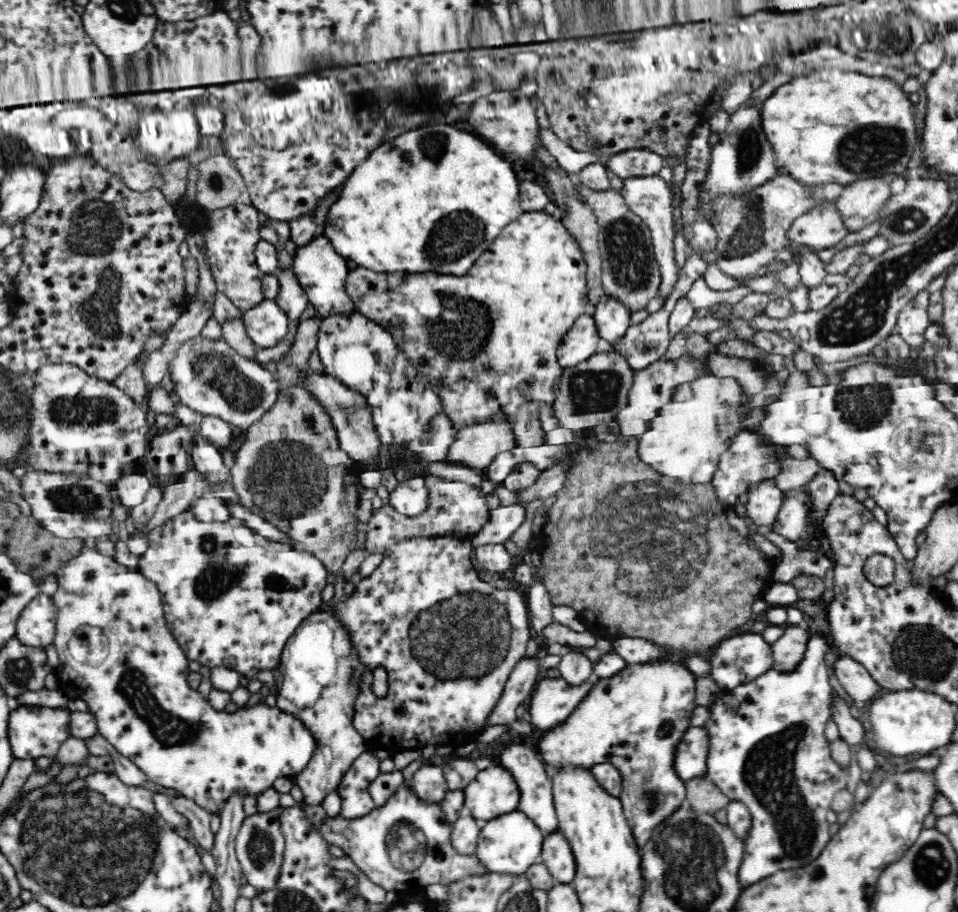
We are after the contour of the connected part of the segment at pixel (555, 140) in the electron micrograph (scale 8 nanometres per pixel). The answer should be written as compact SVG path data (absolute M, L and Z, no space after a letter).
M540 128L542 143L554 155L559 165L567 174L575 175L580 169L590 163L606 163L606 158L594 152L578 151L568 145L566 141L554 134L551 129Z

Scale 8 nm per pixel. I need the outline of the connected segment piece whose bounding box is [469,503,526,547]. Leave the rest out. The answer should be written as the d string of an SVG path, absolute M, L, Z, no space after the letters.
M520 504L499 506L490 512L488 522L469 538L473 547L486 544L503 544L526 518L526 509Z

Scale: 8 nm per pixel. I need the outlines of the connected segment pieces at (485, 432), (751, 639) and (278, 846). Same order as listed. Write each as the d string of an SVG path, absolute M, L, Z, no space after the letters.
M501 416L493 417L492 421L485 421L482 424L473 424L467 427L458 426L453 437L453 443L448 445L444 462L482 472L489 468L497 454L515 446L511 424Z
M744 629L742 634L726 638L718 643L718 647L710 658L713 669L711 676L723 692L732 692L736 686L746 684L773 668L771 645L762 639L759 633Z
M282 808L257 811L246 815L235 838L235 854L240 863L244 878L257 890L263 891L276 884L282 861L284 860L285 842L280 835L280 814Z

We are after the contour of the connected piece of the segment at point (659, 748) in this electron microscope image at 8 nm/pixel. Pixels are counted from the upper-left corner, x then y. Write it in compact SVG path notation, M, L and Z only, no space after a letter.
M670 656L643 663L626 662L621 671L612 676L595 679L574 712L564 722L545 730L538 746L535 746L536 754L546 770L552 770L556 775L568 771L568 768L587 768L590 771L596 764L614 766L622 777L622 791L618 797L640 849L648 843L652 832L661 822L672 816L672 812L687 806L686 784L677 776L674 762L678 746L692 727L691 717L697 708L696 680L696 675L683 662Z

